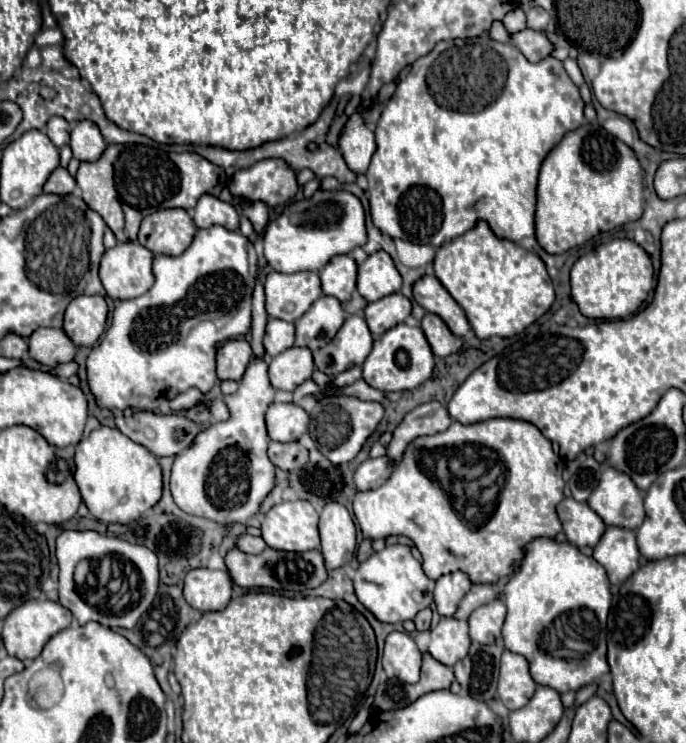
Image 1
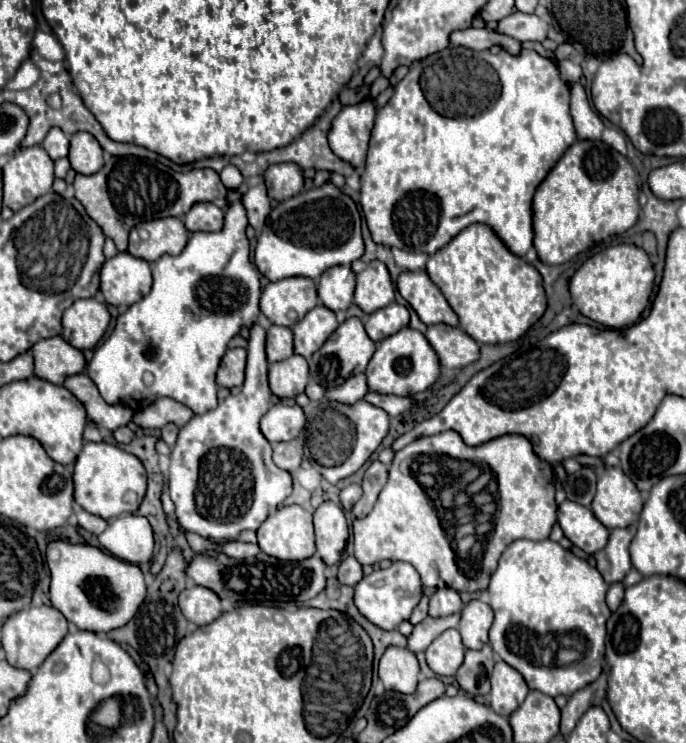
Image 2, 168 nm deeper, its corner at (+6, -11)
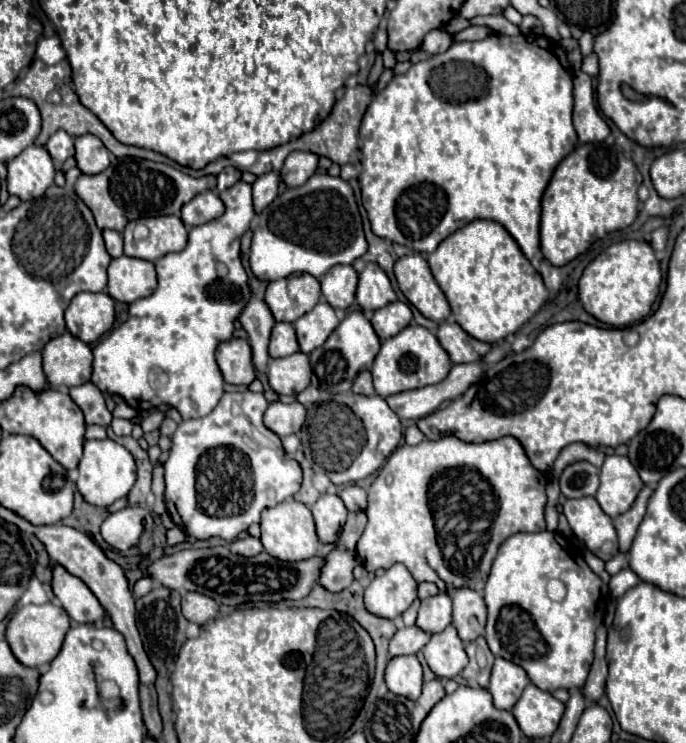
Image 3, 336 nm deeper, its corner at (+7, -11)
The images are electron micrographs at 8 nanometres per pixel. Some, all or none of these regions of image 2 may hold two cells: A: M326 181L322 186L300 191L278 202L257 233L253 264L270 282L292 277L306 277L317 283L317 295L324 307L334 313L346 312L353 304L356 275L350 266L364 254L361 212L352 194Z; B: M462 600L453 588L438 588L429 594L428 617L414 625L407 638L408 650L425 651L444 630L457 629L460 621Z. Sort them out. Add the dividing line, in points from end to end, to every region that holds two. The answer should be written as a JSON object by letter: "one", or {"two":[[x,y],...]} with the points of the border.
{"A":{"two":[[350,265],[332,265],[321,274],[316,282]]},"B":{"two":[[458,613],[441,617],[428,617]]}}

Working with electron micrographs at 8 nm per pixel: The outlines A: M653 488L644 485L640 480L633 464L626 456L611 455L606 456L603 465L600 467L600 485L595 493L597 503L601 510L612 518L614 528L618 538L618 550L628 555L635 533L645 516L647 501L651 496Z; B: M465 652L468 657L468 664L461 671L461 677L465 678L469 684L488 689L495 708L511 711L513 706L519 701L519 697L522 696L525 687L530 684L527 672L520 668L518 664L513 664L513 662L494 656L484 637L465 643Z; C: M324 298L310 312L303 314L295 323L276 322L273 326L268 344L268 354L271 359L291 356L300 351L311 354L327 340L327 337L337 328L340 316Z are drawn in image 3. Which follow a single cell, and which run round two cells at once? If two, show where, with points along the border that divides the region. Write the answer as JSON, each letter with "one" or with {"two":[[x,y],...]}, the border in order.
{"A":{"two":[[644,485],[633,503],[623,513],[612,519]]},"B":{"two":[[495,656],[489,675],[488,688]]},"C":{"two":[[294,323],[294,333],[300,350]]}}

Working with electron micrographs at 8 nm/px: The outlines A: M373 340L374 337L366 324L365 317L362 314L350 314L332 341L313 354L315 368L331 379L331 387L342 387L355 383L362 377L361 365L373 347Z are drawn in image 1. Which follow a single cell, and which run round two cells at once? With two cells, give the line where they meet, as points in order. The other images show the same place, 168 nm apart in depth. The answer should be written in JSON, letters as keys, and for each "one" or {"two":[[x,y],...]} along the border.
{"A":{"two":[[360,366],[356,365],[347,368],[339,372],[332,379]]}}

